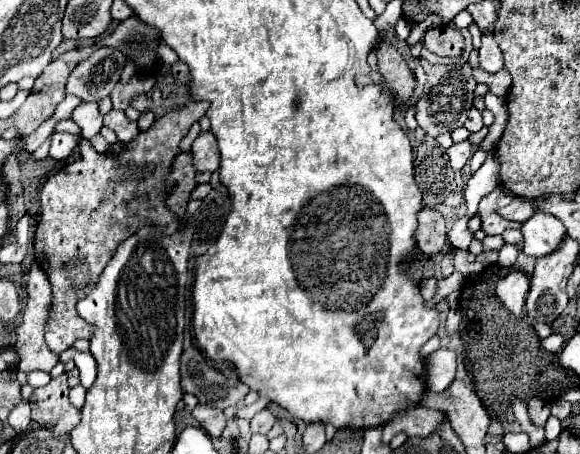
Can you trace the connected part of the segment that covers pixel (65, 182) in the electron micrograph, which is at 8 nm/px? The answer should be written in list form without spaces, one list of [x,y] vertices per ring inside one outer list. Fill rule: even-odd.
[[[188,101],[184,107],[176,107],[164,117],[160,117],[148,131],[142,131],[134,141],[128,143],[128,149],[120,155],[100,155],[94,151],[94,147],[82,139],[80,141],[80,159],[76,163],[70,163],[58,172],[47,177],[40,191],[40,221],[34,235],[34,257],[38,259],[38,265],[48,275],[48,281],[52,285],[52,311],[46,325],[46,343],[54,353],[62,353],[72,347],[78,339],[90,339],[94,333],[94,325],[90,325],[86,319],[82,319],[76,311],[76,303],[86,297],[94,285],[98,283],[98,277],[110,263],[114,249],[132,237],[138,229],[146,225],[160,225],[164,235],[172,235],[180,229],[180,221],[170,213],[164,205],[164,179],[168,175],[168,169],[172,165],[172,159],[180,153],[178,143],[188,133],[192,123],[196,123],[208,109],[206,101]]]

